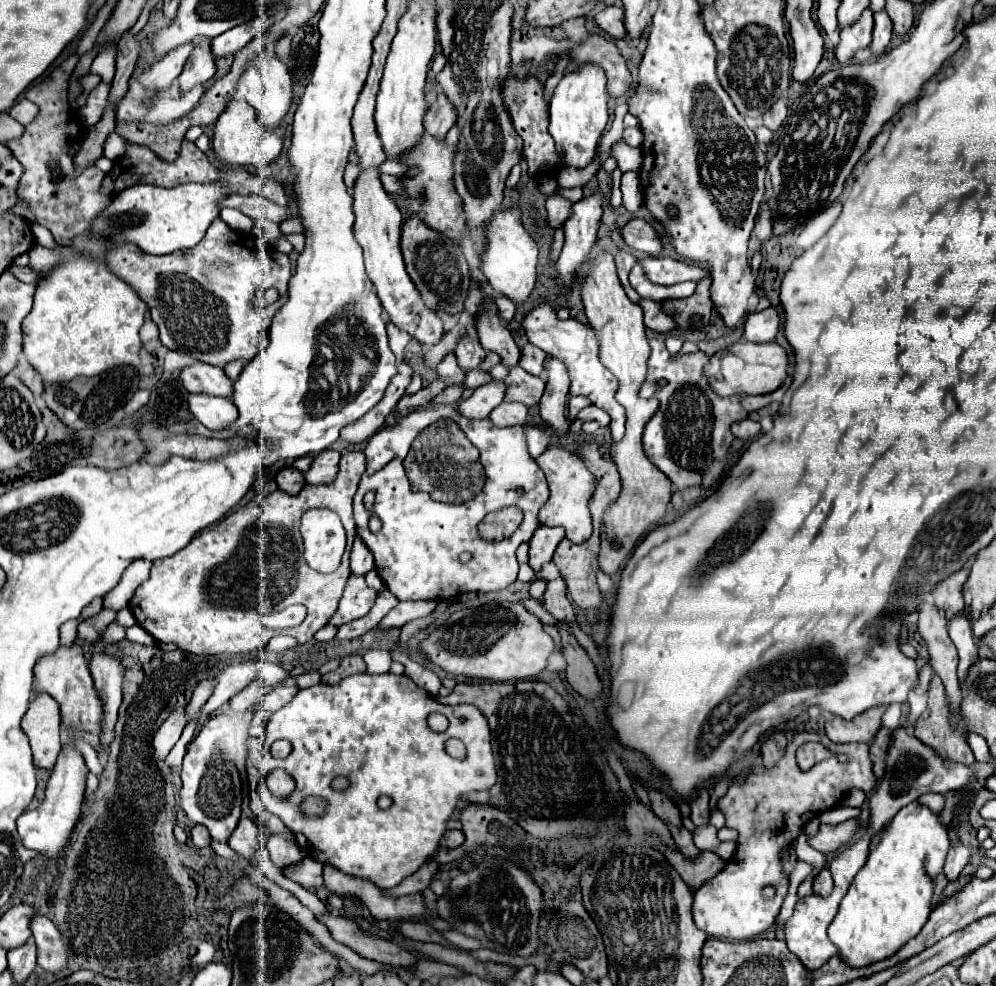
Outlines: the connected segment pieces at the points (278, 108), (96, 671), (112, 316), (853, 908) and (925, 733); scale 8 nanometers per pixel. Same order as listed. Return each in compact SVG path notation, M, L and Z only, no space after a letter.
M260 50L258 58L250 64L250 68L246 70L246 74L242 78L248 86L246 102L256 110L260 124L264 128L280 128L282 118L286 116L286 112L292 104L292 80L290 80L286 64L276 58L274 50Z
M96 654L90 662L90 674L94 680L94 688L102 700L102 732L100 732L100 758L106 760L110 752L110 744L114 740L114 724L118 706L122 702L122 674L124 668L120 662L106 654Z
M66 248L62 252L62 264L54 268L38 286L34 296L34 308L24 318L24 356L42 376L44 384L70 382L76 376L98 376L116 366L140 366L140 336L138 330L144 322L144 312L148 304L132 292L118 276L112 276L102 260L84 258Z
M912 802L894 816L878 848L870 852L868 864L864 864L856 874L848 894L842 898L838 914L828 926L828 938L836 944L840 958L850 968L870 966L872 962L894 956L922 930L928 914L932 912L932 880L942 872L948 850L950 841L947 827L938 822L930 808Z
M934 676L930 682L928 708L918 718L914 736L922 744L930 746L944 760L972 764L972 750L968 750L968 742L964 740L964 732L954 730L948 720L946 692L944 692L944 684L938 676Z

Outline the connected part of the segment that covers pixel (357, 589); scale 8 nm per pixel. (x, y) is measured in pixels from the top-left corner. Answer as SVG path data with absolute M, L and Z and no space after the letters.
M350 576L344 588L344 594L340 598L338 610L332 616L332 626L340 626L346 622L352 622L364 614L370 612L374 600L376 600L376 590L368 588L362 576Z

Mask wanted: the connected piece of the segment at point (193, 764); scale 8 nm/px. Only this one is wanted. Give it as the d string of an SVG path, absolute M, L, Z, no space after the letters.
M228 712L228 714L216 714L212 718L208 718L198 736L188 744L186 756L184 756L184 766L182 766L182 790L180 790L180 808L184 810L188 820L196 820L196 824L202 824L208 828L210 836L216 840L228 840L228 836L232 834L232 828L236 828L238 820L240 820L240 804L242 804L242 780L240 780L240 772L234 764L234 738L236 738L236 726L242 726L242 730L246 732L246 728L250 726L250 712Z

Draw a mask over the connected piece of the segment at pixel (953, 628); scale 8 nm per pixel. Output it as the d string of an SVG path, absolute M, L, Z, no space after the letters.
M960 614L960 616L956 616L956 620L952 620L948 624L948 632L950 632L950 638L956 644L958 656L960 656L958 680L966 680L968 668L978 660L978 648L976 648L976 640L972 634L972 624L964 614Z

